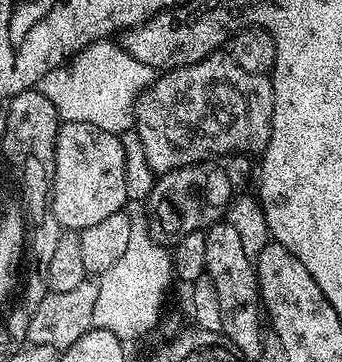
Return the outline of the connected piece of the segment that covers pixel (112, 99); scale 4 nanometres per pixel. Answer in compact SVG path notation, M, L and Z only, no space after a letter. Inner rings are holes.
M111 40L94 41L43 77L40 90L53 103L60 119L86 122L117 135L135 124L135 107L140 93L151 85L153 68L134 59L123 46Z

